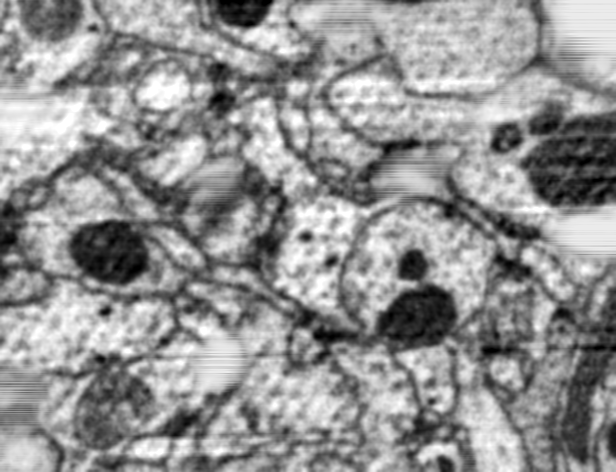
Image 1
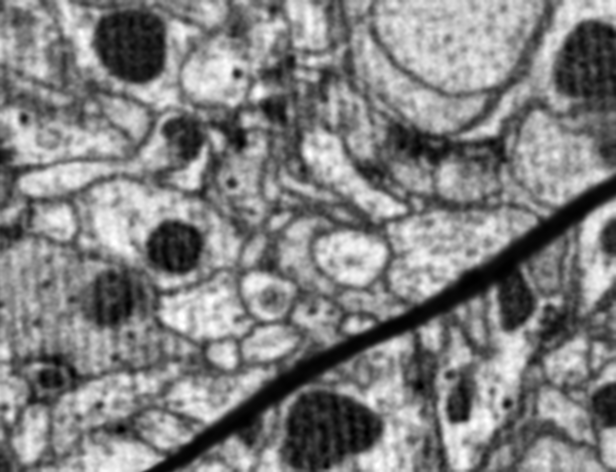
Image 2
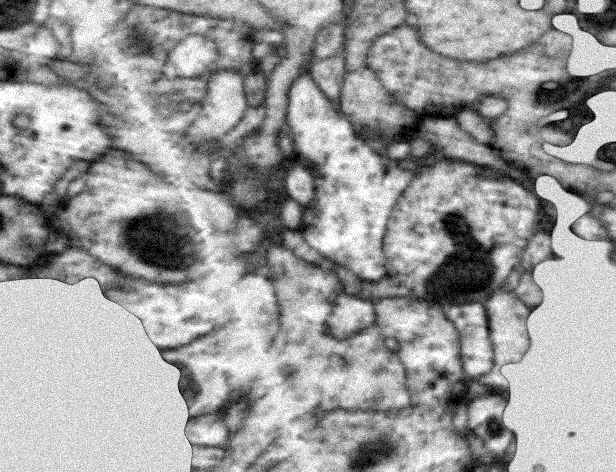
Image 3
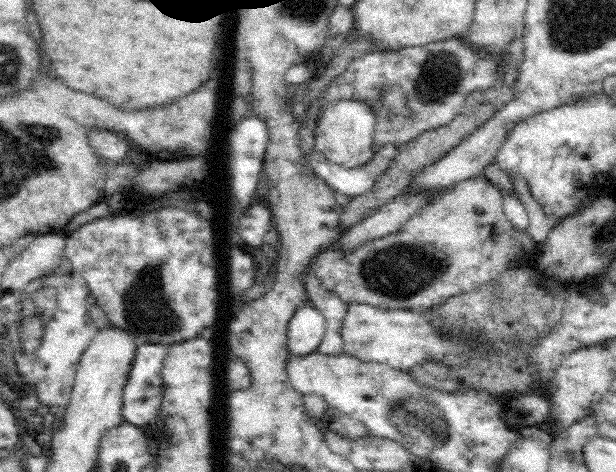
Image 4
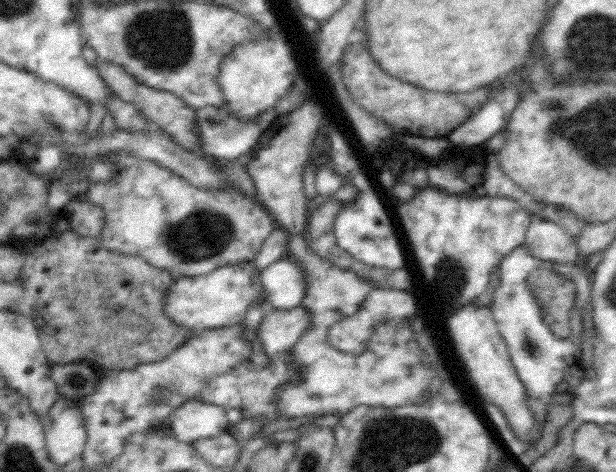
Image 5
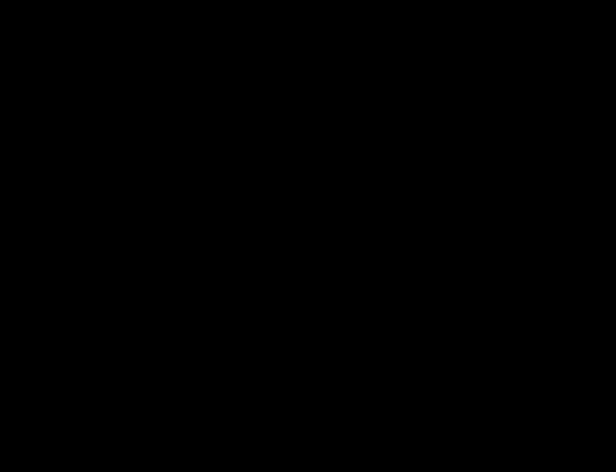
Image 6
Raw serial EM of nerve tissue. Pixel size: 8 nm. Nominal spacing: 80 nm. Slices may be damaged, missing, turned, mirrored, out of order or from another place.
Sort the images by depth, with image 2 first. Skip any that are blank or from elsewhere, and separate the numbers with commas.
2, 5, 4, 3, 1

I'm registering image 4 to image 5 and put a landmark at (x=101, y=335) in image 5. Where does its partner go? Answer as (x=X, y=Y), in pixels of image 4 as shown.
(x=491, y=370)

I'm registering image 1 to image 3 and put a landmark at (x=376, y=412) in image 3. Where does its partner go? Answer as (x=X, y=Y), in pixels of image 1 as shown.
(x=331, y=450)

